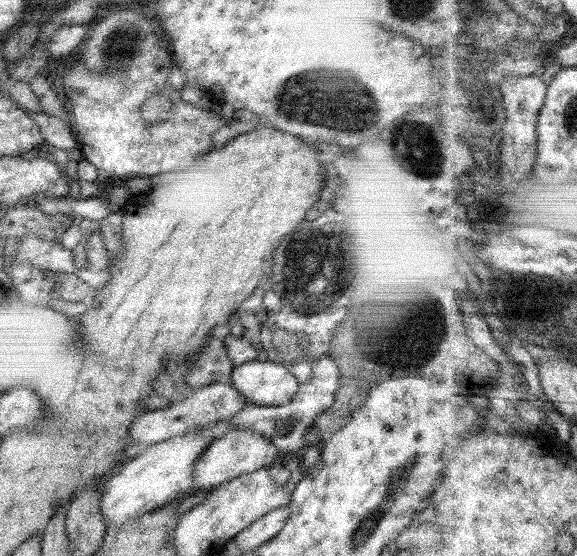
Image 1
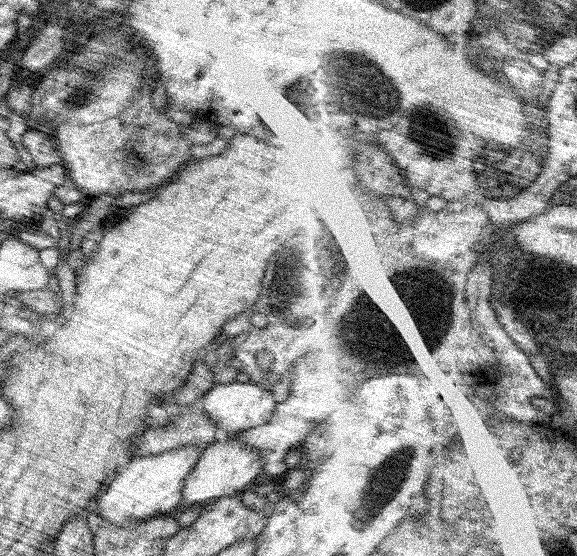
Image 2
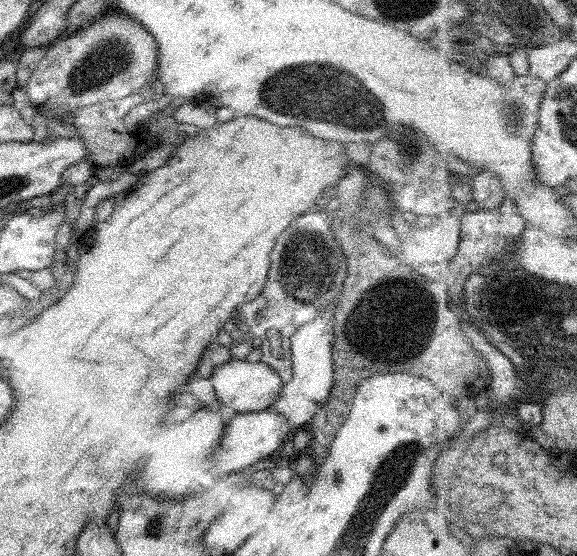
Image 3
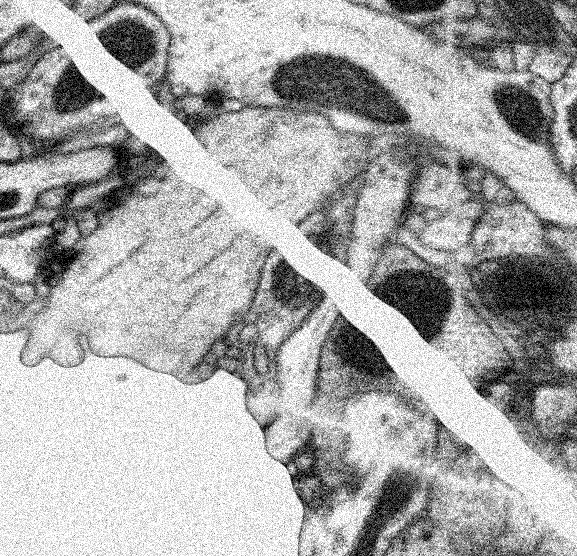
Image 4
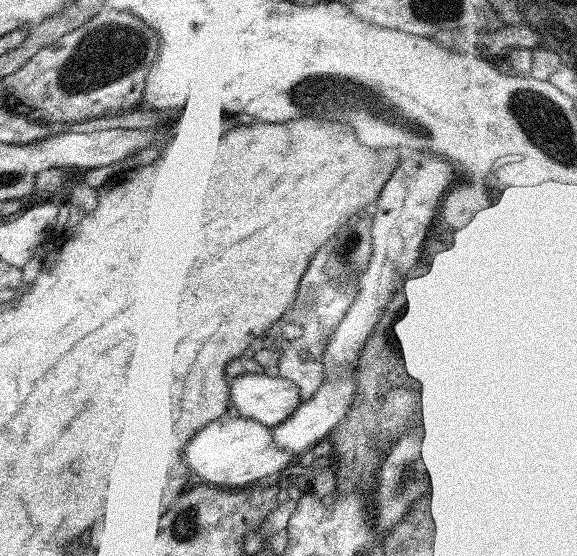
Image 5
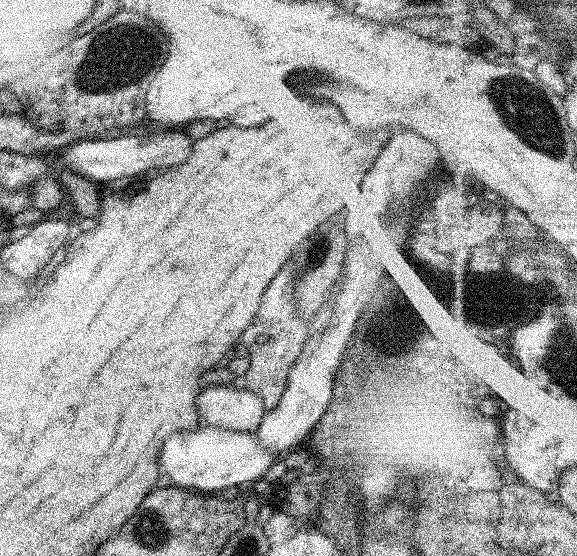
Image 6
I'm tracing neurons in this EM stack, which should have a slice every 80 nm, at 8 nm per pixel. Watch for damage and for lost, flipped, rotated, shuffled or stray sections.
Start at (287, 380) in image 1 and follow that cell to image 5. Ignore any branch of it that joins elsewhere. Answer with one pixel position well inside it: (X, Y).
(269, 400)

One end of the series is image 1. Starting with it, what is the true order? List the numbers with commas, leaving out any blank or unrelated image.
1, 2, 3, 4, 5, 6

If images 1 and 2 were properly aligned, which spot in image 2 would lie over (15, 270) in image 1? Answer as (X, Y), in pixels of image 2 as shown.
(0, 287)

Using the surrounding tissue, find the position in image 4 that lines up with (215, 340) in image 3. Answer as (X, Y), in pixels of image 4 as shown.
(202, 356)

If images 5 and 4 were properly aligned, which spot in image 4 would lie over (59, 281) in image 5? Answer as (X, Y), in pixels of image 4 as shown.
(63, 293)

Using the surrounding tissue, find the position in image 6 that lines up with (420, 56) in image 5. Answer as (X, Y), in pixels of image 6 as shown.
(405, 45)

